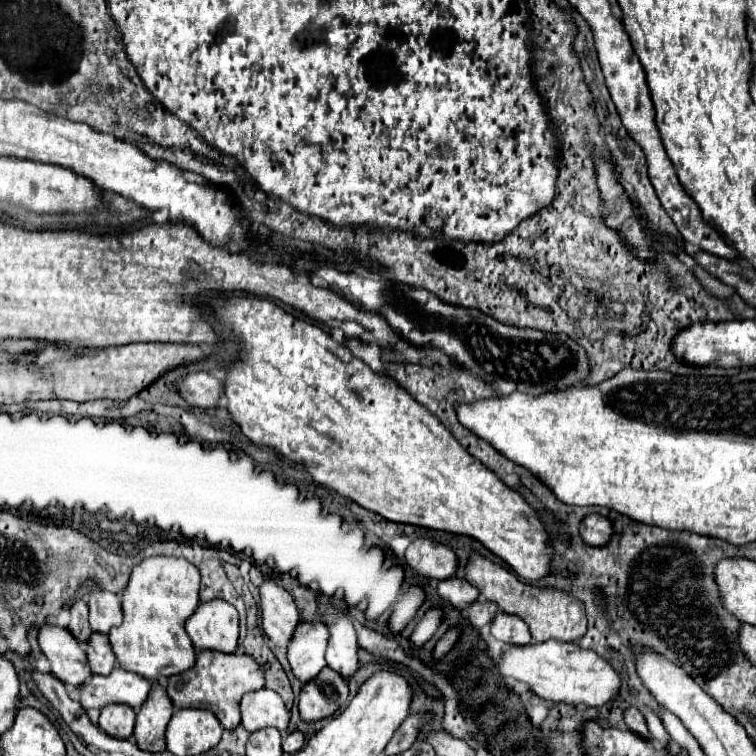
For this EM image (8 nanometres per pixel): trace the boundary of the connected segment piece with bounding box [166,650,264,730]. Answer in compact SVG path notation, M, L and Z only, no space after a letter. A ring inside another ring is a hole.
M198 650L196 664L192 670L180 676L168 678L168 696L174 706L180 708L206 708L216 714L220 724L228 730L236 728L240 724L240 698L244 692L252 692L264 686L264 676L260 674L260 668L256 660L242 652L212 652L212 650ZM180 686L180 688L178 688Z

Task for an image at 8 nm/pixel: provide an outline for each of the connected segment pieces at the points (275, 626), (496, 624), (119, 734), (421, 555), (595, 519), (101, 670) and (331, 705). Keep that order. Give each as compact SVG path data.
M272 578L260 584L260 608L262 608L262 628L264 634L276 646L286 646L300 622L294 598Z
M498 612L494 616L490 628L492 628L492 634L506 644L530 644L532 642L526 622L514 614Z
M112 704L102 710L100 728L114 738L130 738L134 730L134 720L136 720L136 712L132 706Z
M426 538L414 540L406 550L406 564L424 578L444 580L456 572L456 556L442 544Z
M590 514L580 522L580 536L586 544L602 546L612 536L612 524L600 514Z
M92 632L92 636L86 642L86 656L90 662L90 668L94 674L110 674L110 670L116 664L116 658L112 654L108 636Z
M322 668L320 674L302 686L300 716L306 722L330 718L348 698L348 682L332 668Z

